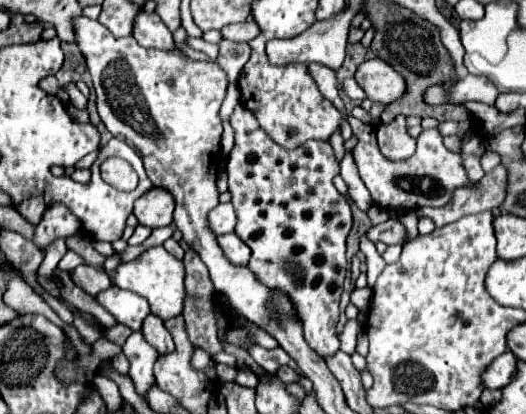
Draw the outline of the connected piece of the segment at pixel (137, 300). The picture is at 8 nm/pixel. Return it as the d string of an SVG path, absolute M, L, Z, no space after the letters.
M112 286L110 290L102 292L96 298L116 320L124 320L128 328L140 330L144 318L150 314L150 306L146 298L140 294L134 294L130 290L122 290L118 286Z

